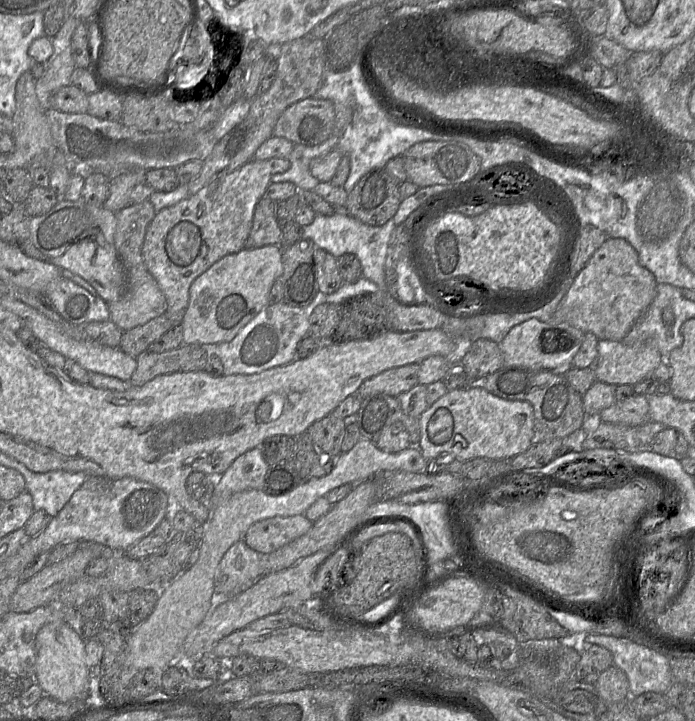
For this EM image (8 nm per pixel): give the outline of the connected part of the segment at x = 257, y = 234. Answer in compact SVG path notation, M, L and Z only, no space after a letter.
M263 197L255 208L253 224L245 248L280 246L281 239L282 224L277 218L277 202Z

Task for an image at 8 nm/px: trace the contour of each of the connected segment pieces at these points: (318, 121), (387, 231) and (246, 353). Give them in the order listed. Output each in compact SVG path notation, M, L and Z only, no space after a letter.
M306 98L292 104L281 114L273 136L285 138L294 145L319 145L334 133L335 119L333 102Z
M337 210L329 216L316 214L314 221L303 227L303 238L311 241L315 247L321 248L335 257L354 254L361 263L362 276L374 282L380 289L388 289L390 281L385 284L385 261L390 236L396 227L393 218L382 226L370 226L343 210Z
M284 302L263 308L231 341L217 344L215 353L222 361L223 375L254 374L293 361L298 343L309 334L308 311Z

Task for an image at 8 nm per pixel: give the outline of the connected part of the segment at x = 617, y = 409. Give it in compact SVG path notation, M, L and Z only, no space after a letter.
M634 394L617 400L602 410L599 416L603 422L636 427L649 421L649 403L646 395Z

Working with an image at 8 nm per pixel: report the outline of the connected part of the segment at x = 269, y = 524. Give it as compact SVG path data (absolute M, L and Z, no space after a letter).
M304 514L266 518L248 528L244 542L260 554L270 554L307 533L312 525Z

